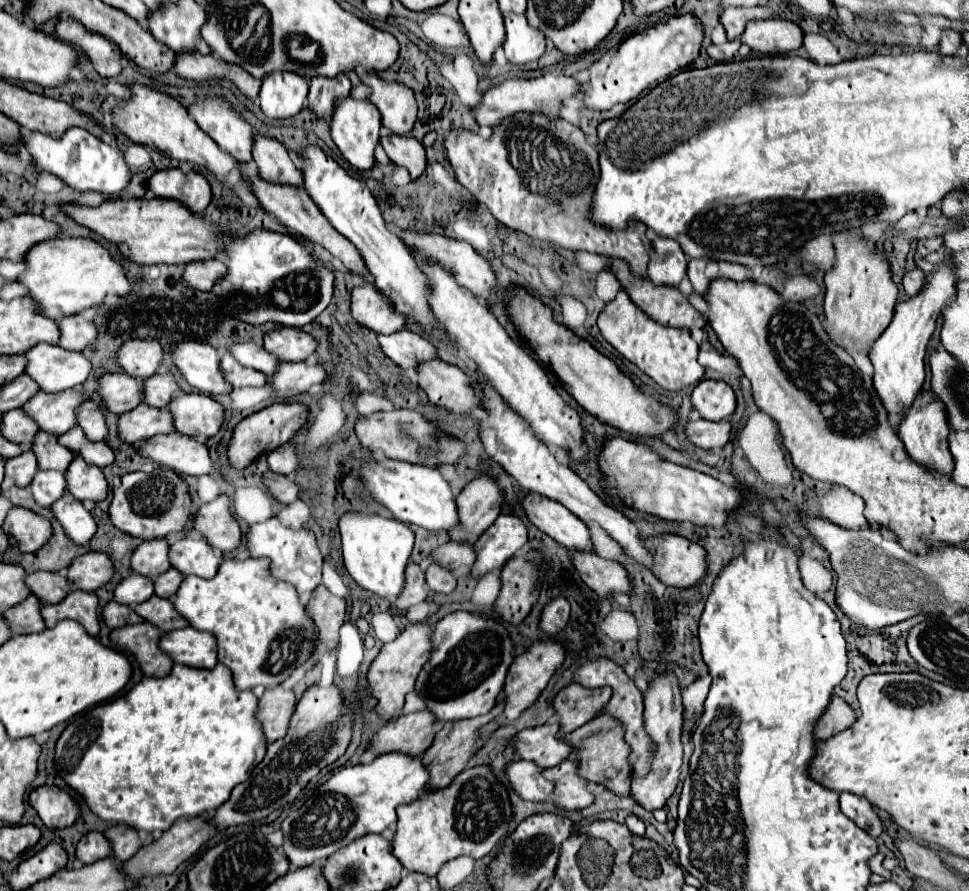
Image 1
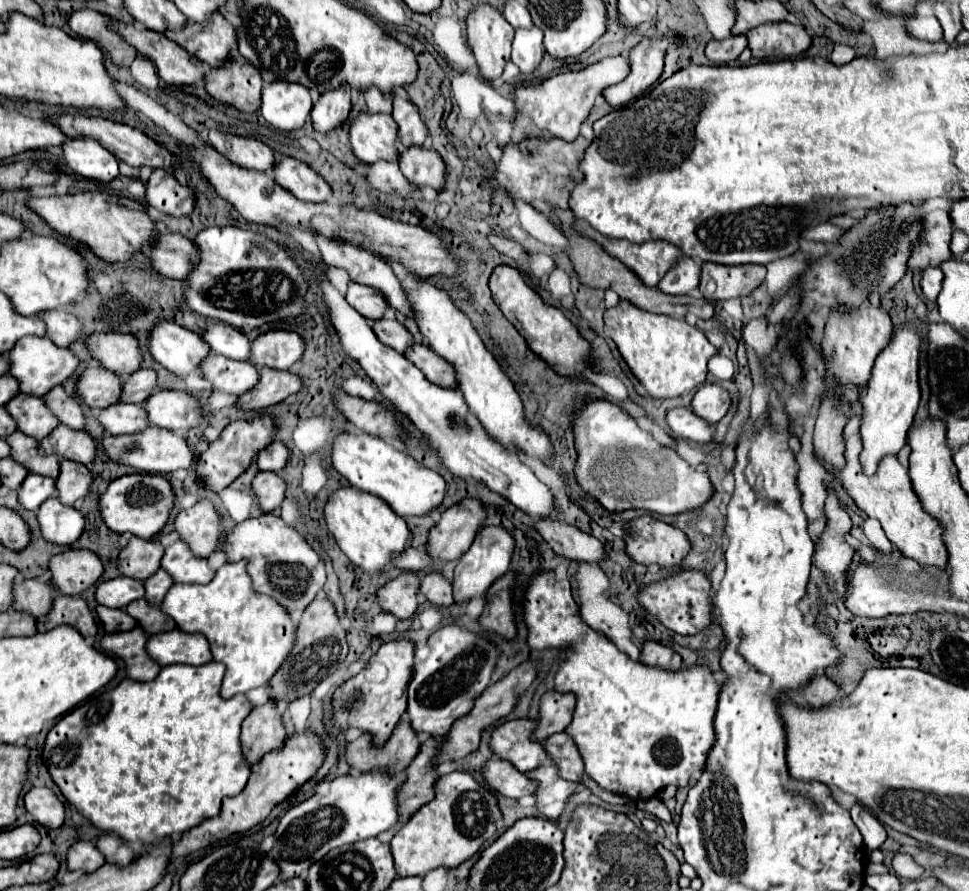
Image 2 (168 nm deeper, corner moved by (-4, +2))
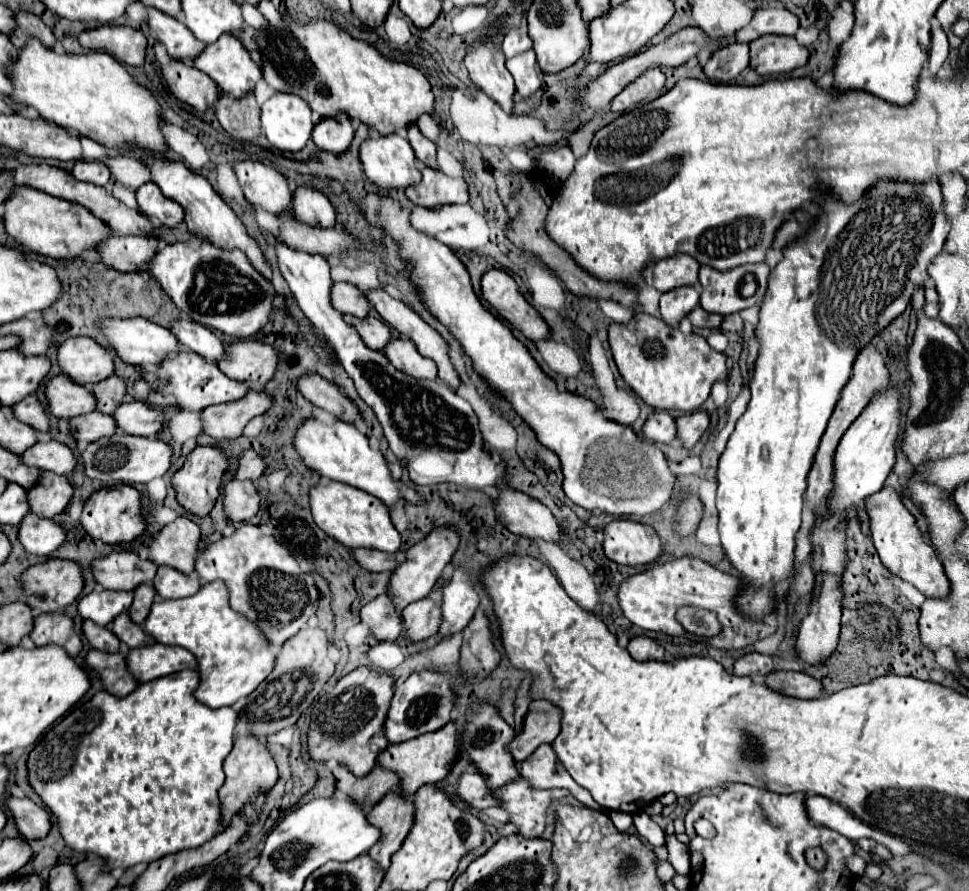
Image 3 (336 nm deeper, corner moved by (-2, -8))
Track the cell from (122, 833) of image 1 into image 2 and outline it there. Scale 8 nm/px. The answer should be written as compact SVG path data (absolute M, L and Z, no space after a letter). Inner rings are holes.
M106 833L100 835L96 841L96 849L104 855L106 863L116 863L118 867L126 867L134 859L134 853L128 847L128 843L124 843L114 835L106 835Z

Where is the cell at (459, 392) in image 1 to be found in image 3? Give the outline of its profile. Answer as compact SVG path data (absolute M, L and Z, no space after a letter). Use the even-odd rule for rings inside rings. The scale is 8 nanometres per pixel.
M392 339L390 345L386 345L386 349L382 351L388 361L402 373L416 377L416 379L438 379L438 371L434 361L422 357L416 349L416 345L412 341L400 341L400 339Z

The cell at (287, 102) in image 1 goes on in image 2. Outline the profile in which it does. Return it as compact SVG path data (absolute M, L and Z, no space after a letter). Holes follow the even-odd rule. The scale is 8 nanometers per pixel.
M274 81L262 89L262 117L280 131L296 131L310 119L310 91L300 83Z

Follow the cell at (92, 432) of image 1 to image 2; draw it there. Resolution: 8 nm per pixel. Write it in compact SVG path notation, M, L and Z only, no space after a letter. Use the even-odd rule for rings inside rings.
M54 387L42 399L48 401L48 409L60 419L62 425L72 427L72 429L84 427L84 413L80 409L80 403L74 397L66 395L62 387Z

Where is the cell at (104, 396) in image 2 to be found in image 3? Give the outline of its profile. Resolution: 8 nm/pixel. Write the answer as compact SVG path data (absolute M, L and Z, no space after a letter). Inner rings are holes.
M58 375L46 383L46 397L54 417L72 419L96 411L96 397L88 387L70 381L68 375Z

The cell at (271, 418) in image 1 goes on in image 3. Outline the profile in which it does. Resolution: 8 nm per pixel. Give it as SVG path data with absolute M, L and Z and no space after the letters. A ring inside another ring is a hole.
M196 447L184 461L184 465L176 471L172 483L176 489L176 499L178 503L192 511L194 515L208 515L220 495L220 487L222 487L222 475L228 471L230 461L228 455L222 447Z

